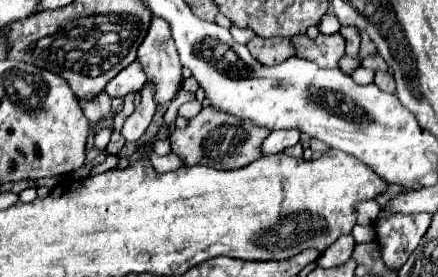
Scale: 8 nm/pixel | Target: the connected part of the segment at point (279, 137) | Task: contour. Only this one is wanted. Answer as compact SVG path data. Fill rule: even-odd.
M296 128L294 130L272 130L270 136L262 144L262 152L266 156L272 156L272 154L282 152L288 146L294 146L296 142L300 142L300 132L296 132Z

